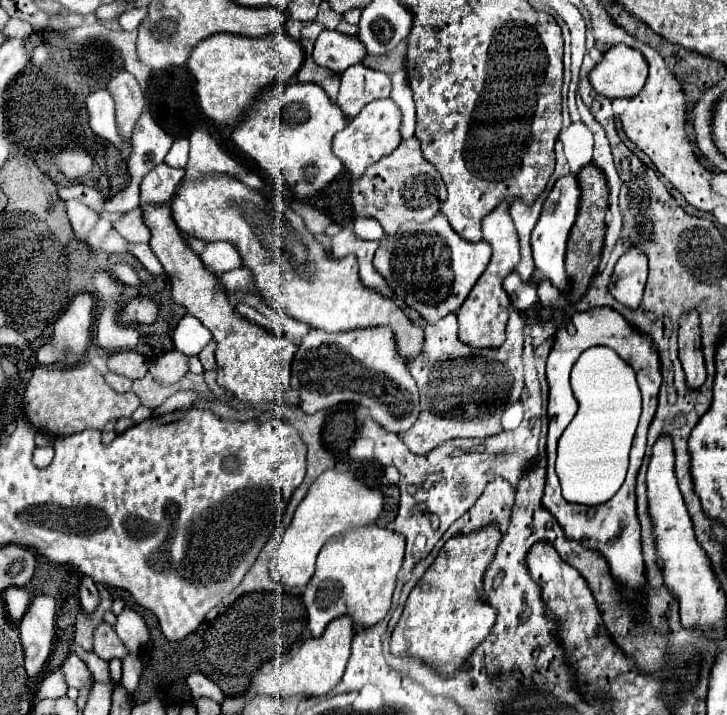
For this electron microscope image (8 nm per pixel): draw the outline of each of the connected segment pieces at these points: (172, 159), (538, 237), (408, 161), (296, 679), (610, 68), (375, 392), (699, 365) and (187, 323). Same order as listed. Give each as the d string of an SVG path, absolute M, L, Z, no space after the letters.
M180 137L174 141L172 149L166 155L166 163L172 167L186 167L188 161L188 139Z
M566 173L562 175L554 189L550 191L548 199L544 201L542 215L532 231L532 253L534 253L534 263L536 269L542 271L544 277L552 281L554 287L564 291L568 287L568 279L564 275L564 253L566 253L566 243L568 243L568 233L576 221L578 215L578 205L580 205L580 187L578 187L578 177L576 173Z
M412 137L400 143L400 147L396 147L388 157L370 165L364 175L352 183L350 199L356 215L380 221L384 233L394 235L394 231L398 231L398 227L410 219L432 219L446 199L446 187L442 177L438 177L438 171L434 171L434 167L430 167L430 163L426 163L422 157L418 139Z
M348 615L334 619L320 637L306 639L294 659L290 659L280 667L274 667L270 673L256 673L252 679L254 695L288 697L300 693L304 697L322 697L330 693L344 675L352 649L352 637L354 637L354 621Z
M614 45L590 73L592 87L608 97L634 97L642 91L648 77L648 63L642 53L628 45Z
M366 327L340 333L310 329L294 355L292 389L300 393L298 407L304 413L312 415L338 403L358 403L370 409L370 417L378 425L396 435L408 431L420 415L416 381L396 351L396 339L390 327Z
M698 311L684 313L680 317L678 329L678 347L680 347L680 363L686 375L688 389L700 389L706 381L706 365L702 353L702 333L700 333L700 317Z
M184 315L178 321L172 337L174 347L184 355L198 355L208 345L210 339L212 333L194 315Z

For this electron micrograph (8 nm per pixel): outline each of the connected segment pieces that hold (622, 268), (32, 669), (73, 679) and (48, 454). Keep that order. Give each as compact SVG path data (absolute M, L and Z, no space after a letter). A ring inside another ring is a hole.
M630 247L616 263L610 293L624 305L636 309L642 301L648 275L648 257L638 247Z
M38 595L32 599L28 611L24 613L18 631L24 649L24 671L34 677L42 671L54 639L54 599L48 595Z
M70 653L70 655L66 657L66 661L62 663L60 671L62 671L68 687L80 689L80 687L84 687L86 683L90 683L90 685L94 683L90 669L86 667L86 663L84 663L76 653Z
M48 445L48 447L36 447L36 451L34 451L34 465L40 467L40 469L44 469L52 461L52 457L54 457L54 447L52 445Z

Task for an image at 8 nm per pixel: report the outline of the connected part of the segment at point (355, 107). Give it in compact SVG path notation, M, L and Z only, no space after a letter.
M358 63L354 67L348 67L342 73L342 83L340 83L336 105L342 109L342 113L348 119L352 119L354 115L358 115L358 111L366 103L374 99L390 97L390 91L392 91L390 75Z

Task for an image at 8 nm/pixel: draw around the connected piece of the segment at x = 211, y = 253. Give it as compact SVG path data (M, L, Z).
M226 241L208 243L204 247L204 251L200 253L200 259L202 259L206 269L216 271L216 273L224 273L224 271L236 269L236 267L242 267L238 249L232 243L226 243Z

